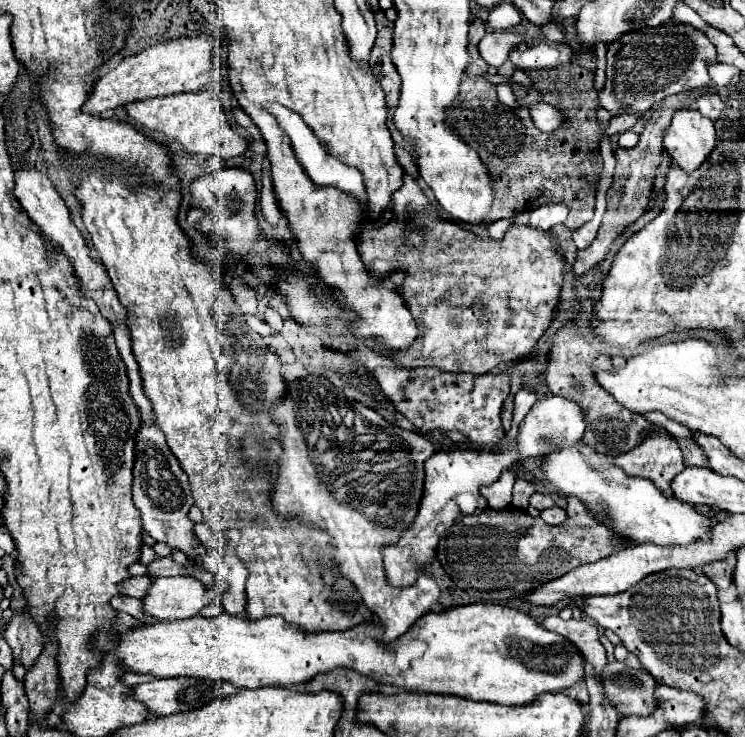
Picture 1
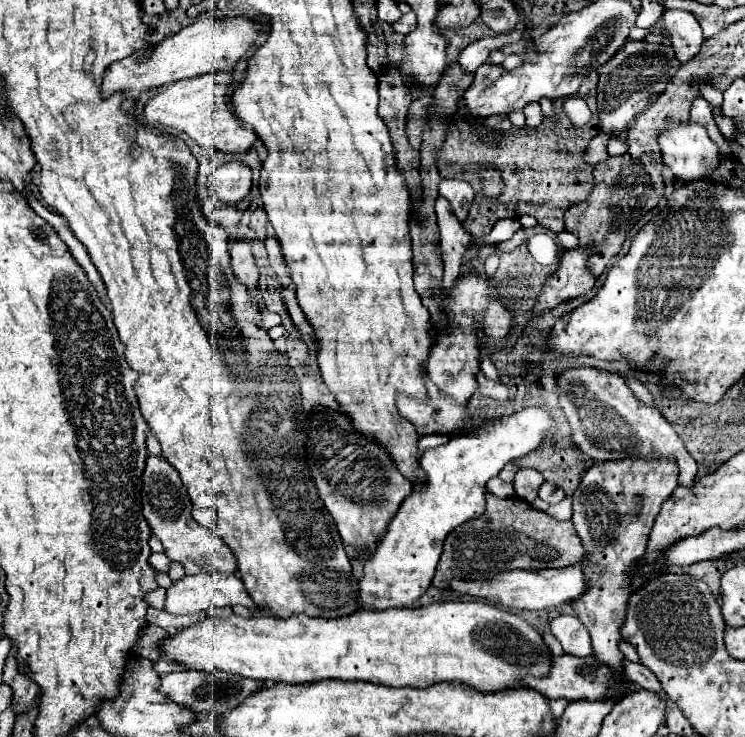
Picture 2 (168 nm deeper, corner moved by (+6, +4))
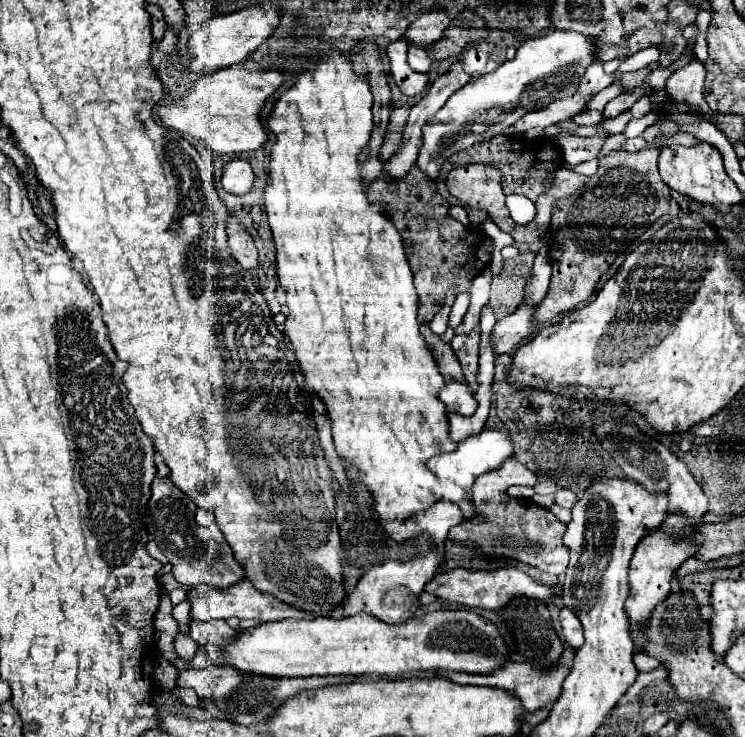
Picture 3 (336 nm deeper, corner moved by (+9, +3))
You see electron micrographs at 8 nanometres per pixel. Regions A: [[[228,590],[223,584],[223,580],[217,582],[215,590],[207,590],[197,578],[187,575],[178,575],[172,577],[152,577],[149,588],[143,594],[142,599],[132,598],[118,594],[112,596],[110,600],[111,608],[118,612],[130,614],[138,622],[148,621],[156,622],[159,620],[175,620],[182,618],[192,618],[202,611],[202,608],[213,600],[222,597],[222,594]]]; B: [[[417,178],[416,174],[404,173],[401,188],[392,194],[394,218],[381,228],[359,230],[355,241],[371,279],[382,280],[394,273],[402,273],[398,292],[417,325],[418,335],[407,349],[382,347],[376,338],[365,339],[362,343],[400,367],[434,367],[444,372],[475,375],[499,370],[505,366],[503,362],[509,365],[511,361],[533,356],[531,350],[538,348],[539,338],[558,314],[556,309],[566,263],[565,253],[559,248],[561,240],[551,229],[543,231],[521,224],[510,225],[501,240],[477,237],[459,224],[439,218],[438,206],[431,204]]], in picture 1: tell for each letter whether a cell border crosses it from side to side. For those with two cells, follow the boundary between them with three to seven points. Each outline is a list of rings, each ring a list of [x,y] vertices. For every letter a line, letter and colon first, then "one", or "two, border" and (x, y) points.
A: two, border (140, 599), (142, 609), (147, 614), (156, 618)
B: one

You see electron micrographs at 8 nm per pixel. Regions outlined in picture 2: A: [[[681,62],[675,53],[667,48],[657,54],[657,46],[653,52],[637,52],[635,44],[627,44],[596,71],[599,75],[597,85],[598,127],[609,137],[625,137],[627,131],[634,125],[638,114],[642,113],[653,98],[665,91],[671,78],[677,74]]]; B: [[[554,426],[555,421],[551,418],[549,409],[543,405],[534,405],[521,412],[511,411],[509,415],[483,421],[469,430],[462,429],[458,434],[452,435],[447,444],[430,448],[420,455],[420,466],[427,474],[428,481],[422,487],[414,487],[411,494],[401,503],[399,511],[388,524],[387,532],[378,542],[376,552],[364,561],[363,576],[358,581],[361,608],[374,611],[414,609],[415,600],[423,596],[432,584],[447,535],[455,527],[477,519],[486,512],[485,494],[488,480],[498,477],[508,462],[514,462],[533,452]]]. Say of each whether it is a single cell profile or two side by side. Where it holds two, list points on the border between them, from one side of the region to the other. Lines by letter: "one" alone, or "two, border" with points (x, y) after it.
A: one
B: one

